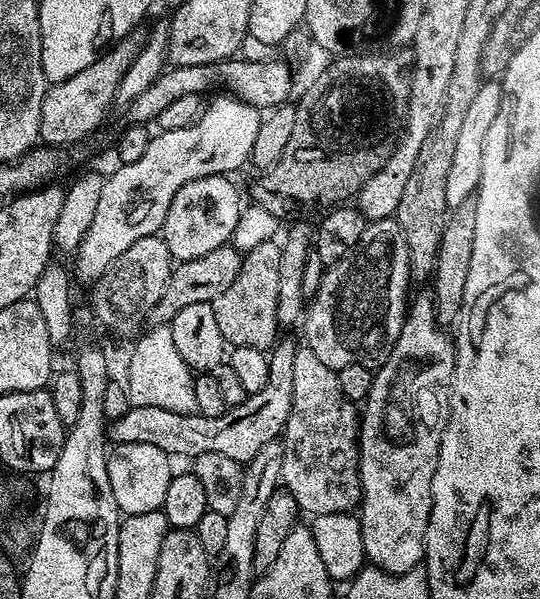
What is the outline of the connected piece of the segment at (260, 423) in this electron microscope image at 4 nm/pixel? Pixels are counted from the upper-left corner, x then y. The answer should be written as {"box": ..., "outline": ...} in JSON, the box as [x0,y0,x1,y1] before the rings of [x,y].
{"box":[108,338,298,464],"outline":[[[284,338],[272,347],[269,354],[267,384],[259,392],[246,396],[243,404],[228,407],[219,416],[130,405],[125,415],[108,423],[108,441],[119,446],[151,444],[151,448],[159,448],[170,456],[182,454],[186,460],[195,459],[203,452],[219,452],[223,456],[231,456],[231,460],[248,464],[263,444],[271,444],[284,435],[287,416],[291,416],[291,392],[295,392],[292,375],[298,343]]]}

